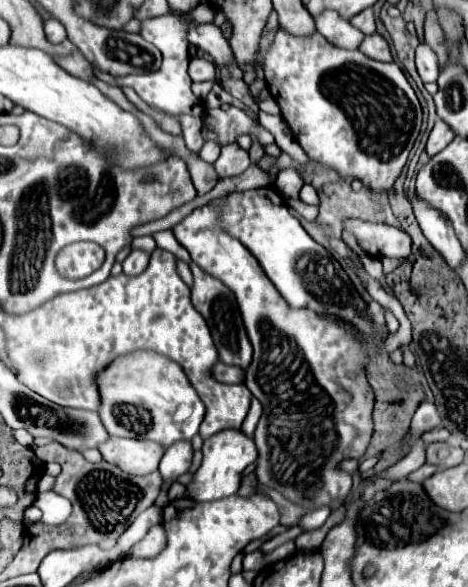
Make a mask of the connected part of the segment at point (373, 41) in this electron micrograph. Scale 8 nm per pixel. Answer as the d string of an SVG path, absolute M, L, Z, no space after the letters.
M369 34L363 38L359 50L369 56L369 58L375 58L379 62L391 62L391 52L389 52L389 44L387 40L381 36L381 34Z

